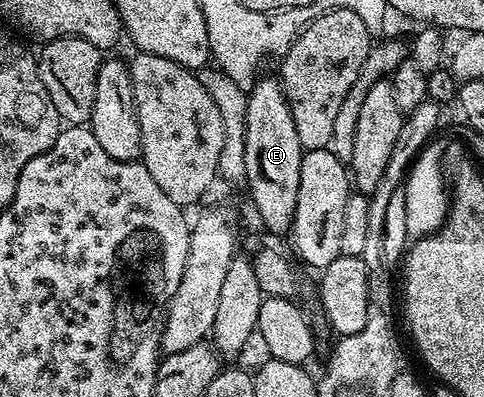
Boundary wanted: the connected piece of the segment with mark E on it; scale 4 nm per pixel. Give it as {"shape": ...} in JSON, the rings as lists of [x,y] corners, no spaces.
{"shape":[[[258,76],[253,88],[247,93],[247,131],[245,132],[245,158],[247,159],[247,167],[245,168],[244,184],[249,185],[249,197],[253,200],[253,205],[257,208],[257,217],[265,224],[265,229],[269,233],[285,233],[288,234],[293,227],[293,216],[295,215],[295,203],[299,199],[299,167],[301,166],[302,147],[299,143],[299,134],[295,131],[295,119],[291,119],[291,107],[287,107],[287,99],[281,90],[281,82],[276,76],[265,77]]]}

